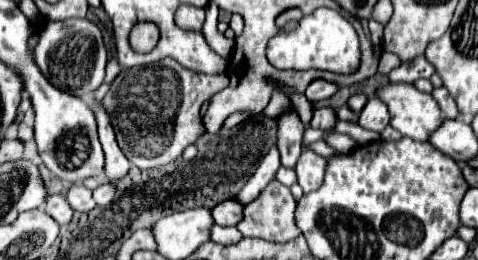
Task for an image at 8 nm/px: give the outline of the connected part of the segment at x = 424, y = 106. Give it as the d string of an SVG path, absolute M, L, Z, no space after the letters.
M391 82L387 86L379 86L375 96L387 104L391 126L413 140L425 142L443 122L441 110L431 94L419 92L413 84Z

